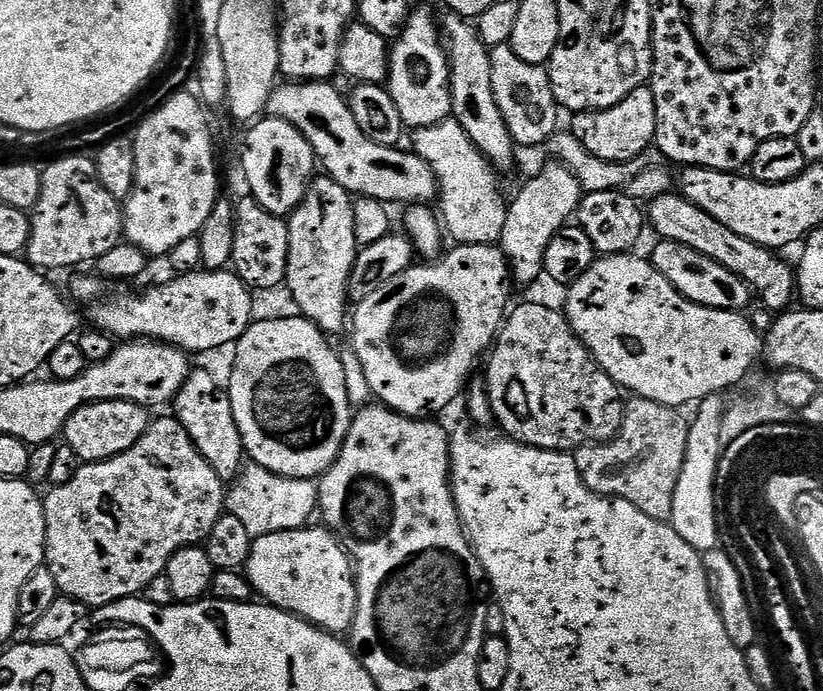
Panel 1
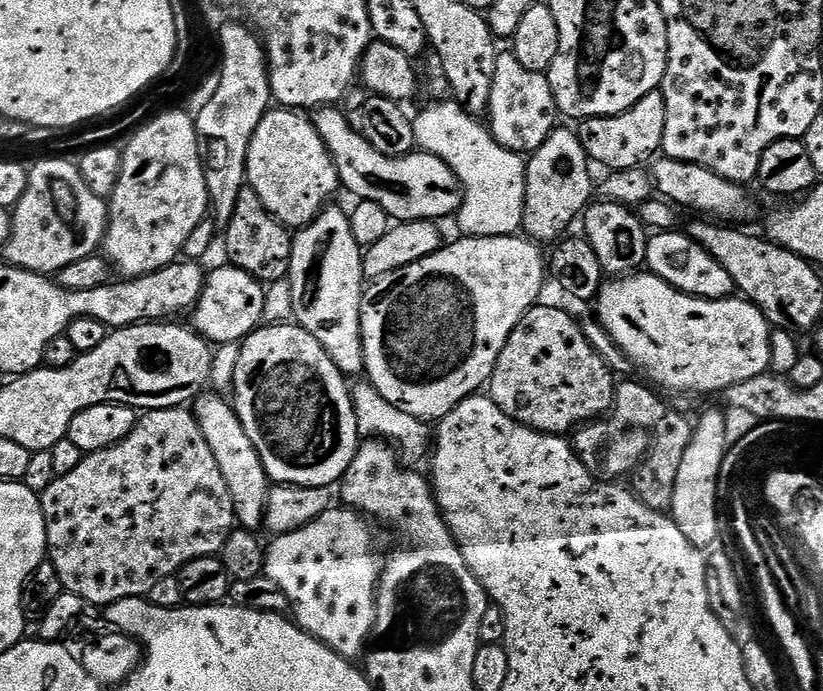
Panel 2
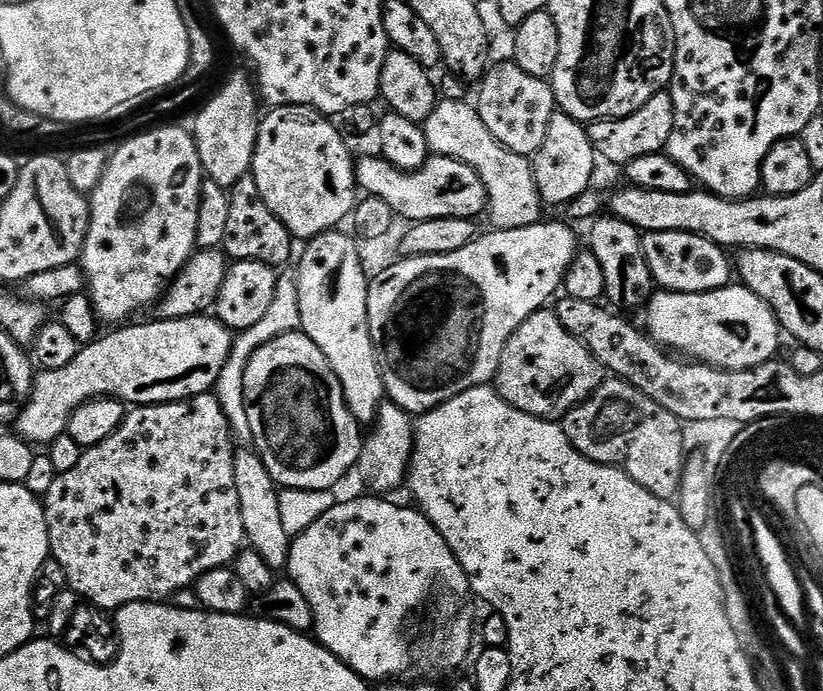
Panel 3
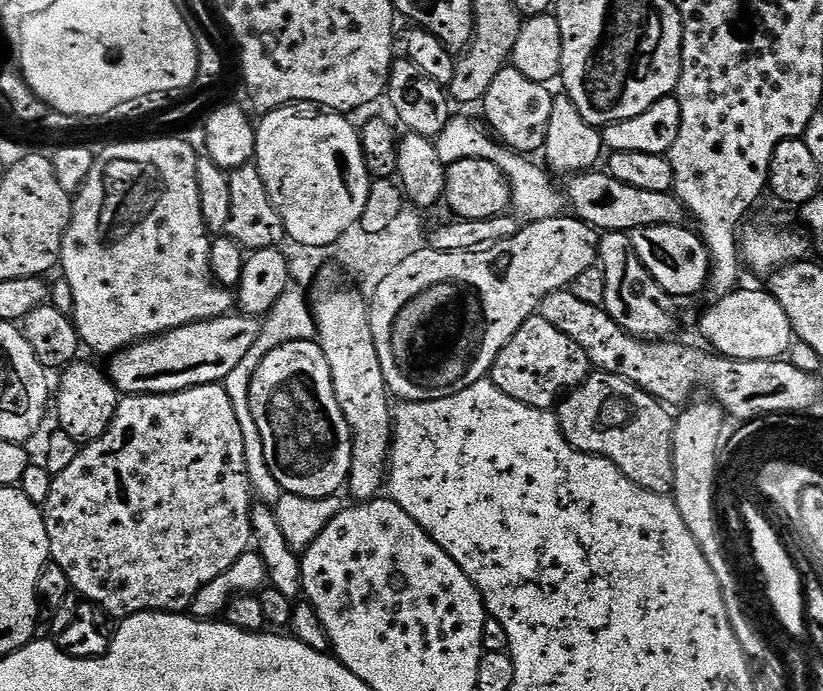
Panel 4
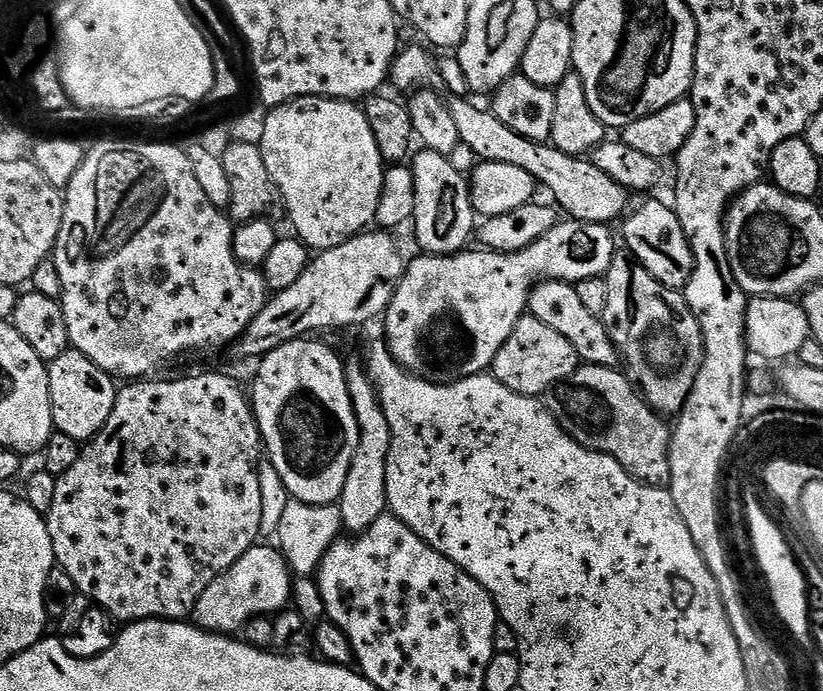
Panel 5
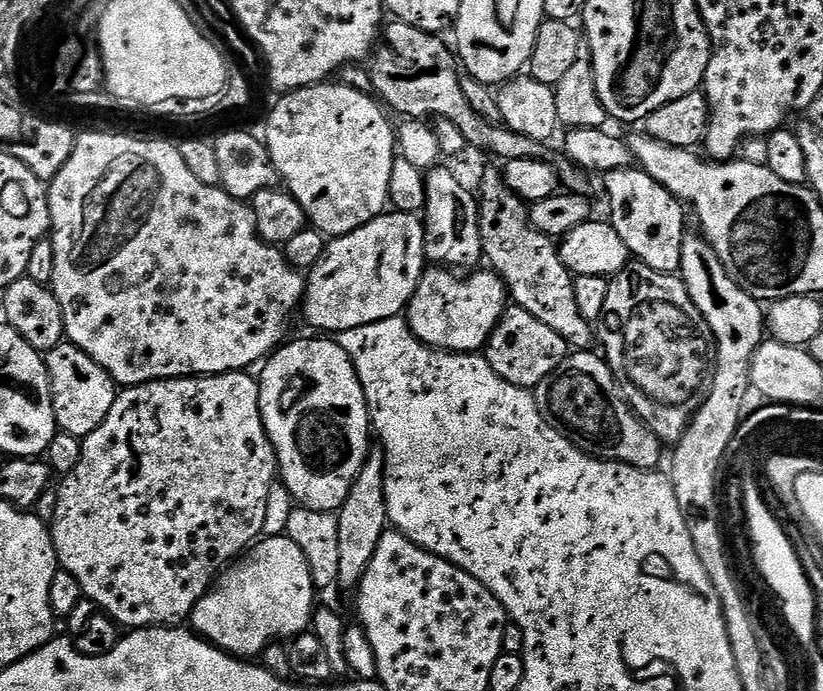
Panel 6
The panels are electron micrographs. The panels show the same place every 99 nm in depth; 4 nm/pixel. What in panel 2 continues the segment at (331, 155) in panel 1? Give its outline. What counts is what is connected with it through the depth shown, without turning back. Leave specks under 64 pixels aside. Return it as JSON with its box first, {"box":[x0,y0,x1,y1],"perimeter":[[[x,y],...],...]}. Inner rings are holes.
{"box":[314,106,464,222],"perimeter":[[[336,106],[317,108],[314,112],[314,123],[322,142],[332,154],[332,161],[340,175],[340,183],[343,191],[353,192],[357,201],[369,200],[378,202],[382,210],[391,216],[393,221],[403,222],[405,220],[434,220],[443,221],[443,216],[455,217],[460,211],[460,204],[464,201],[464,187],[458,182],[454,170],[429,152],[413,150],[406,156],[387,156],[378,150],[374,150],[372,143],[364,137],[363,131],[352,129],[352,124],[340,113],[341,109]]]}

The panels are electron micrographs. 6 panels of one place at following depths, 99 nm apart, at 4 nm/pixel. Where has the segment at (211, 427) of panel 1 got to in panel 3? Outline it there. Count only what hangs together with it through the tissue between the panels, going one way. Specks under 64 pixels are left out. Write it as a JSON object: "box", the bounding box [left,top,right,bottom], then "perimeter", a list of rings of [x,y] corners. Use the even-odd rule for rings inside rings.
{"box":[234,451,293,570],"perimeter":[[[237,451],[234,455],[234,484],[238,486],[238,506],[242,506],[242,526],[244,539],[258,554],[262,554],[262,562],[274,570],[288,567],[293,537],[286,534],[282,526],[282,514],[278,510],[278,498],[281,489],[276,479],[266,470],[262,458],[255,451]]]}

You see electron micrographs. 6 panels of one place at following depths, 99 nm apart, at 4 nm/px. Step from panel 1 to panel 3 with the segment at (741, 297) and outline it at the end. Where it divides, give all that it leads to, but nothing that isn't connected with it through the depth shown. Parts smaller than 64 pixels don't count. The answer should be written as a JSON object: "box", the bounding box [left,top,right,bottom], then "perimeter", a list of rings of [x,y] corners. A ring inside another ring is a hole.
{"box":[644,232,734,292],"perimeter":[[[645,232],[644,257],[652,271],[652,279],[669,292],[713,292],[727,288],[734,276],[730,256],[719,244],[689,232]]]}

